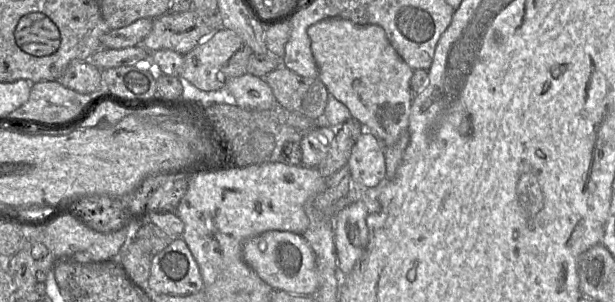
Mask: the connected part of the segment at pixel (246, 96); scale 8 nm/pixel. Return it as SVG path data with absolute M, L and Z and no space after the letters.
M246 73L231 79L226 88L236 105L245 109L269 110L277 104L271 87L262 77Z

